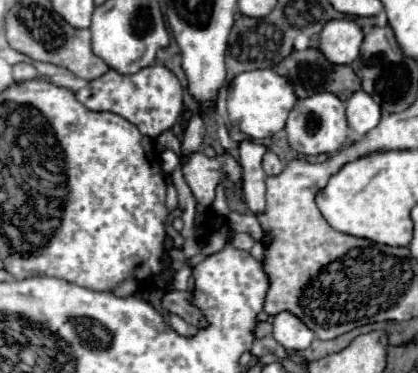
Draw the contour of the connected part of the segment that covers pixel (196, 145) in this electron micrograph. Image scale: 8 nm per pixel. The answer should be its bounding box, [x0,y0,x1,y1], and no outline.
[181,113,205,157]

